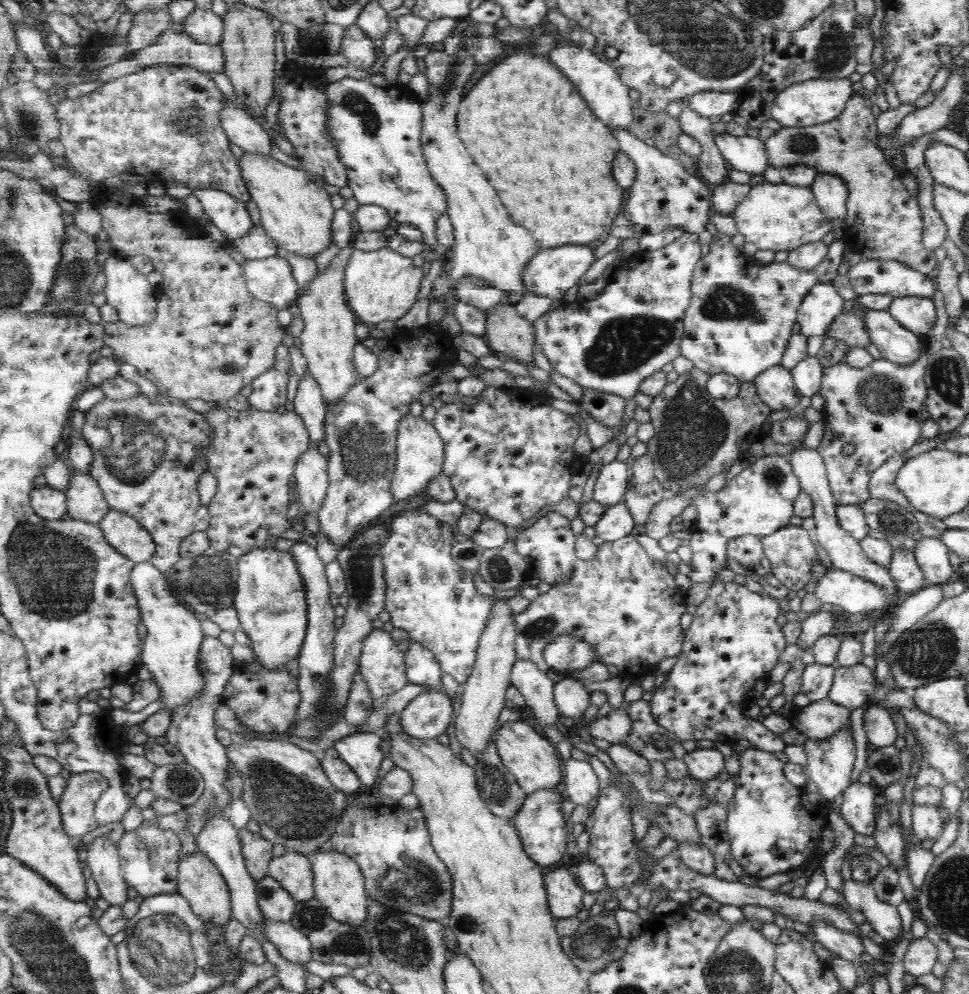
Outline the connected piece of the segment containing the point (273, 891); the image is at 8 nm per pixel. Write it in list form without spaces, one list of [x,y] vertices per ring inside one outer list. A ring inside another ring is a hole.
[[[268,876],[258,885],[260,905],[270,920],[293,922],[299,902],[276,877]]]

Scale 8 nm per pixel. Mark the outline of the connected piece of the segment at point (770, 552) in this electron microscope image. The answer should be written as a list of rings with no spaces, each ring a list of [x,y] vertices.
[[[790,524],[780,528],[780,530],[776,530],[776,532],[772,532],[770,536],[761,538],[763,552],[769,561],[771,571],[789,591],[794,590],[797,593],[803,591],[804,586],[814,577],[811,571],[812,564],[819,556],[813,539],[813,533],[802,527]]]

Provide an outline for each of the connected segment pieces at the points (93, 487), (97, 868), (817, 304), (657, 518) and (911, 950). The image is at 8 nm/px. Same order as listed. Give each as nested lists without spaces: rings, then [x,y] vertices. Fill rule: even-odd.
[[[75,470],[68,493],[68,515],[76,520],[101,523],[112,510],[103,488],[94,476]]]
[[[101,837],[90,844],[87,851],[89,856],[86,861],[86,866],[92,869],[93,878],[96,880],[101,891],[101,898],[108,901],[110,906],[124,907],[124,904],[130,900],[128,890],[130,890],[131,884],[128,883],[126,873],[123,869],[123,856],[120,855],[119,846],[116,846],[114,841]]]
[[[831,283],[816,284],[798,310],[800,333],[806,338],[825,335],[843,312],[844,302]]]
[[[678,494],[672,499],[664,499],[657,504],[647,524],[648,534],[659,541],[673,534],[672,523],[688,506],[692,504],[690,496]]]
[[[928,937],[914,938],[903,958],[905,972],[915,977],[930,974],[938,960],[938,949]]]

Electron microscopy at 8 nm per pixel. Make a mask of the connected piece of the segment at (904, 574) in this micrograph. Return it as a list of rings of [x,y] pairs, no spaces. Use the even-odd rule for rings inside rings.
[[[894,548],[892,563],[887,568],[902,597],[914,594],[929,585],[913,552],[906,548]]]

